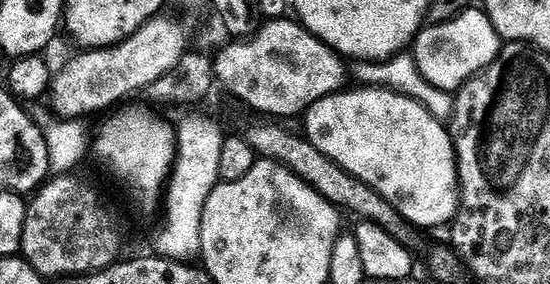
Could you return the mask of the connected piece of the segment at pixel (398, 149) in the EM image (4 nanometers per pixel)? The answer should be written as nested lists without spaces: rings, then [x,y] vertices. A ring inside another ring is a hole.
[[[347,89],[330,94],[311,106],[304,115],[305,137],[317,150],[324,152],[324,156],[356,176],[356,180],[368,184],[380,196],[384,196],[413,227],[453,223],[460,210],[460,181],[456,142],[451,138],[449,129],[439,119],[432,117],[420,103],[393,90],[358,89],[362,90]]]

